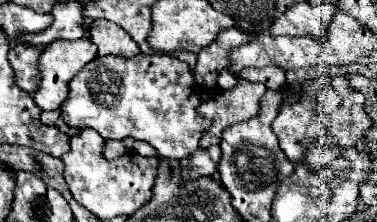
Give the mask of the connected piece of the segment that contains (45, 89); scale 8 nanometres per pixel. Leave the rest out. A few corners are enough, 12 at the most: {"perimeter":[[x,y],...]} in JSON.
{"perimeter":[[54,40],[38,58],[32,98],[58,110],[68,82],[96,56],[88,40]]}

